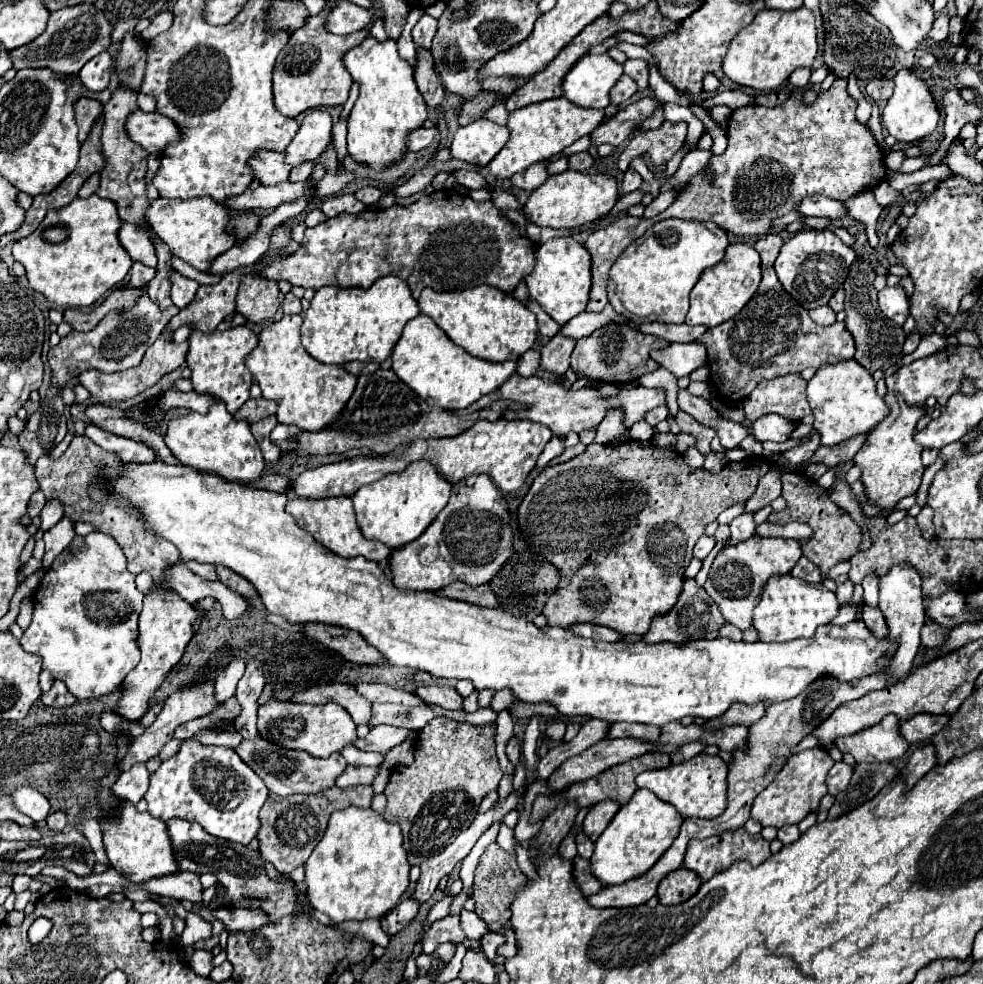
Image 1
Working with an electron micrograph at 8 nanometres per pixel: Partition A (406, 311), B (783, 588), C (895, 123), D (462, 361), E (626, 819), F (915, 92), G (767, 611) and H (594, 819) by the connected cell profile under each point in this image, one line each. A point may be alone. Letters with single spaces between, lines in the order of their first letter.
A
B G
C F
D
E
H

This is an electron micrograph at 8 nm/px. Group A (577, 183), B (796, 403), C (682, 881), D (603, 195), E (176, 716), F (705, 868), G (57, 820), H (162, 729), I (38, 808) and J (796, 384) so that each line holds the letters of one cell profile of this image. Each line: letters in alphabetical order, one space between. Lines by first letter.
A D
B J
C
E H
F
G
I

